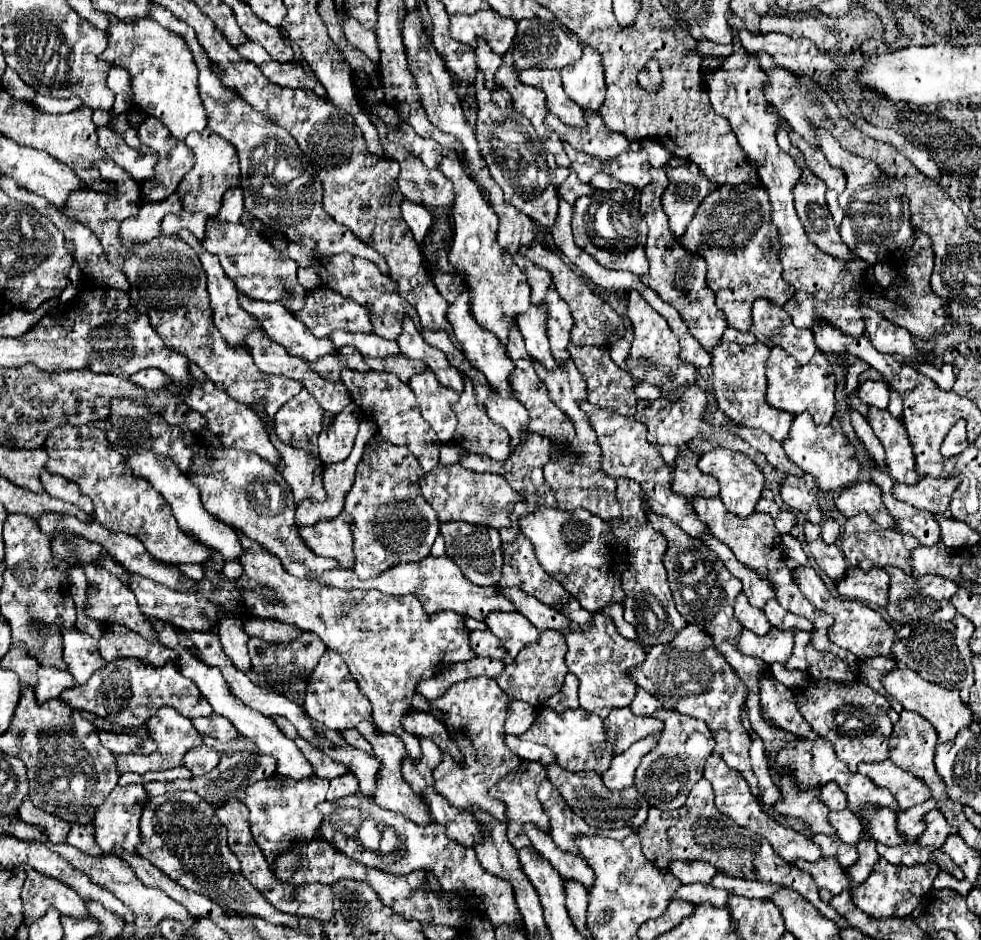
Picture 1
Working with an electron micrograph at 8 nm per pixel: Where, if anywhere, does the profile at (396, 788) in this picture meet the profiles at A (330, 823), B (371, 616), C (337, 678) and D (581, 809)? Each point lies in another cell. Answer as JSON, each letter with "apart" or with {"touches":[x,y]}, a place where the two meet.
{"A":{"touches":[400,814]},"B":{"touches":[389,733]},"C":{"touches":[362,721]},"D":"apart"}

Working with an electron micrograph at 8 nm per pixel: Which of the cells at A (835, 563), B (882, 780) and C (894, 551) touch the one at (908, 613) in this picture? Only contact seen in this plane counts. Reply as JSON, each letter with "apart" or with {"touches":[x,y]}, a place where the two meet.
{"A":"apart","B":"apart","C":{"touches":[901,569]}}

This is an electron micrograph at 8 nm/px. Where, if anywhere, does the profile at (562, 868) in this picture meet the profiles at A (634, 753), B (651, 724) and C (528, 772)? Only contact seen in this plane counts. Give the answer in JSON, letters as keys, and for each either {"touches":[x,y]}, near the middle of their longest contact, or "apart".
{"A":"apart","B":"apart","C":{"touches":[527,834]}}

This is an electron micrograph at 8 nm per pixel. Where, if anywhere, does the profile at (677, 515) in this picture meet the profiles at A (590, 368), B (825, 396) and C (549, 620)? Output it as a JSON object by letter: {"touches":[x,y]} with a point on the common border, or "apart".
{"A":{"touches":[607,409]},"B":"apart","C":"apart"}

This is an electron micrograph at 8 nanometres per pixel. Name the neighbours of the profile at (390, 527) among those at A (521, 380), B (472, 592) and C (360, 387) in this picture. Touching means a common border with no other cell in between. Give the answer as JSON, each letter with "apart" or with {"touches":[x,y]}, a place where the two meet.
{"A":"apart","B":{"touches":[386,569]},"C":{"touches":[404,446]}}

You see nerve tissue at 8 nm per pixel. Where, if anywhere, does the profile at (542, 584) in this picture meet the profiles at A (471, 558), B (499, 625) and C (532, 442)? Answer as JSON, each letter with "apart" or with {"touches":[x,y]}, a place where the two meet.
{"A":{"touches":[502,563]},"B":"apart","C":{"touches":[511,541]}}

